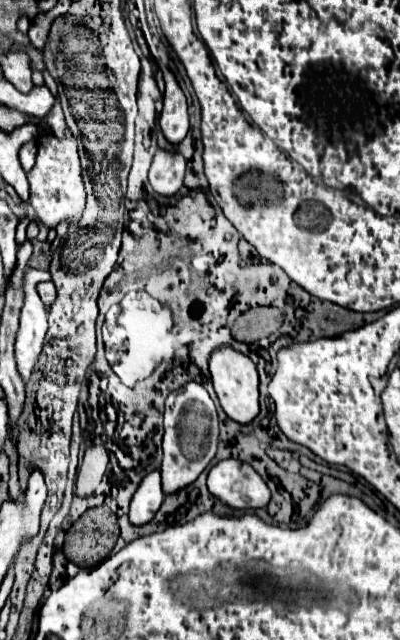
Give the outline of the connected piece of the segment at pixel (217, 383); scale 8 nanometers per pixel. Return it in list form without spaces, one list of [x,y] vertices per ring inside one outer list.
[[[221,345],[209,357],[209,371],[211,371],[211,381],[213,381],[213,387],[215,387],[215,393],[219,397],[223,411],[237,423],[253,421],[259,413],[259,391],[257,391],[259,373],[257,373],[257,365],[247,355],[233,349],[231,345]]]

